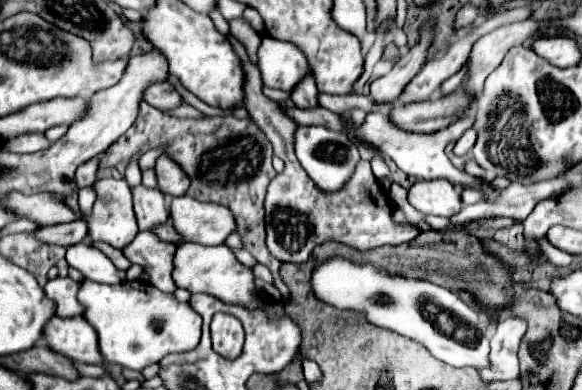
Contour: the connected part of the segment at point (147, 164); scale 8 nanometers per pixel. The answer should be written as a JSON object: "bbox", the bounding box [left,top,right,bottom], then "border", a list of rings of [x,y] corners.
{"bbox":[139,149,164,170],"border":[[[150,149],[139,159],[139,167],[142,170],[150,169],[155,167],[157,158],[164,153],[163,149]]]}

